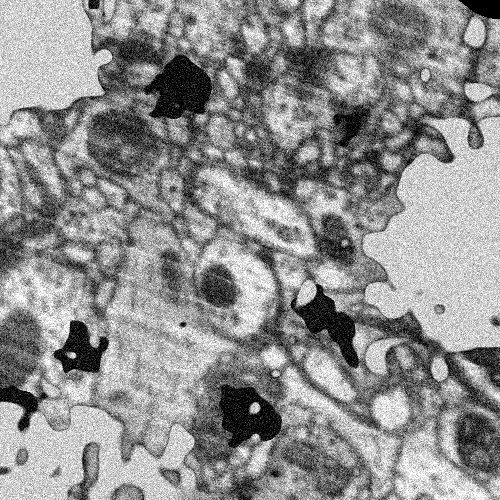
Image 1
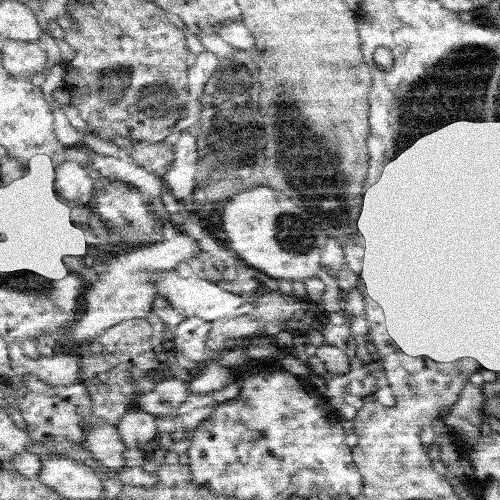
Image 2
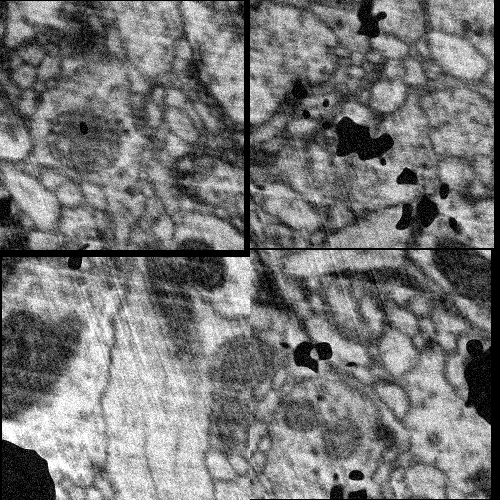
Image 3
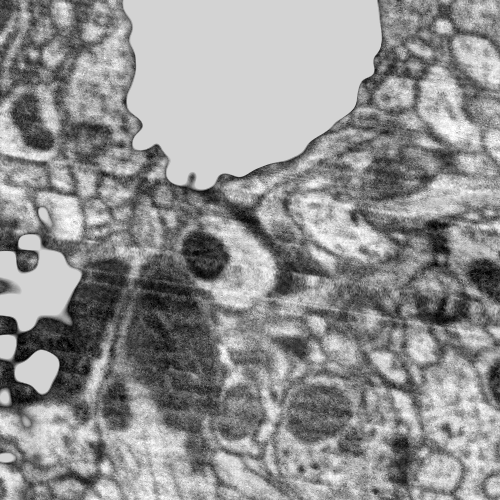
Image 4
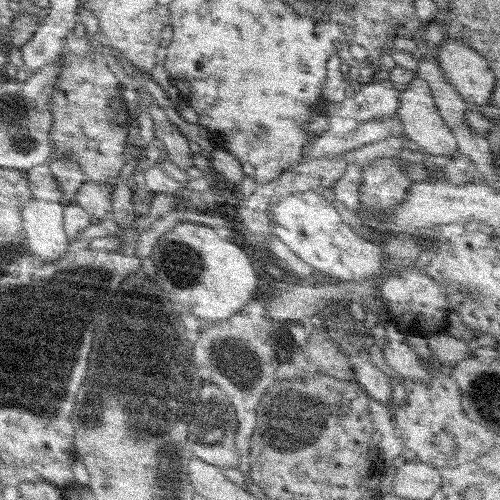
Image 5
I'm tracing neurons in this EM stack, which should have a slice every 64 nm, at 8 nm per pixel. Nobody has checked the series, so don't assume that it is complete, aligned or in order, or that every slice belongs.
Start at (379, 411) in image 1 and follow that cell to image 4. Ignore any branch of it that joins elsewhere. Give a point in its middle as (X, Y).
(423, 349)

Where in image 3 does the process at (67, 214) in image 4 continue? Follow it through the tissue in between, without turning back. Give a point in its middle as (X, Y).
(41, 204)

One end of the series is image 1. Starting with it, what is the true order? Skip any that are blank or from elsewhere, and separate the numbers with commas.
1, 3, 2, 4, 5

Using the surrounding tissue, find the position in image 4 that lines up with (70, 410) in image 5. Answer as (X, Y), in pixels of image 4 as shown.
(95, 403)

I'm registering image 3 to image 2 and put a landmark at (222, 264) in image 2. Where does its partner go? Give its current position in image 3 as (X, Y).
(274, 240)

